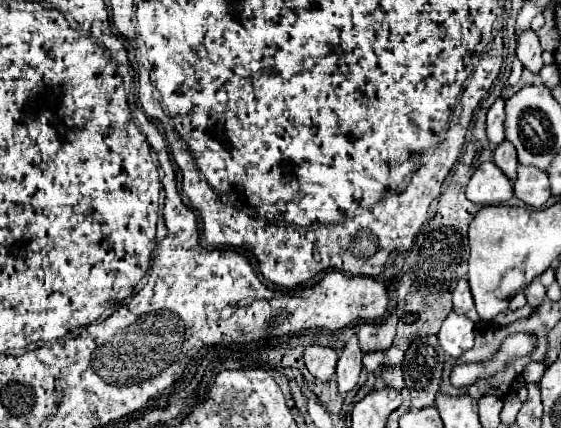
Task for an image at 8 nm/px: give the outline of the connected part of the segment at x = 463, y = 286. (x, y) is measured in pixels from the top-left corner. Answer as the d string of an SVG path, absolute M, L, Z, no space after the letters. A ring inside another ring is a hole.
M459 279L455 291L453 291L453 305L455 305L455 311L457 313L463 313L467 315L473 323L479 321L479 315L475 311L475 305L473 305L473 297L471 297L471 291L469 291L469 283L467 279Z

